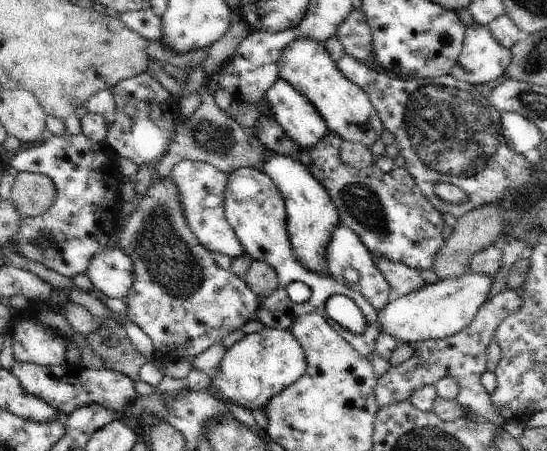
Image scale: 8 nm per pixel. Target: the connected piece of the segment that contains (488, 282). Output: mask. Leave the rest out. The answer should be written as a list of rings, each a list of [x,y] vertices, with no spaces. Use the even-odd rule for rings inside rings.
[[[465,272],[463,275],[443,278],[426,284],[422,289],[406,296],[394,296],[382,311],[377,311],[379,333],[388,333],[402,343],[422,343],[434,339],[442,340],[466,329],[486,302],[486,295],[494,283],[494,275]]]

